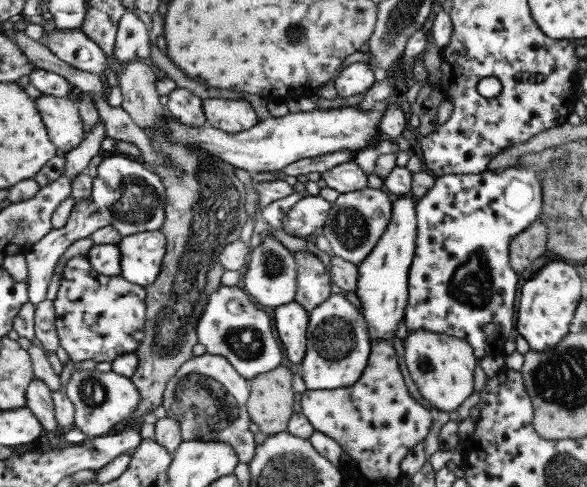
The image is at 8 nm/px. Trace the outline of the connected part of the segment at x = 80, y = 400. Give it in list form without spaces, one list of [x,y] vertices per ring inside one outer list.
[[[73,368],[66,395],[74,403],[76,423],[74,427],[82,430],[87,438],[98,438],[114,432],[118,423],[126,421],[130,415],[138,411],[142,396],[133,380],[124,375],[118,375],[111,369],[109,372],[97,371],[95,368]]]

